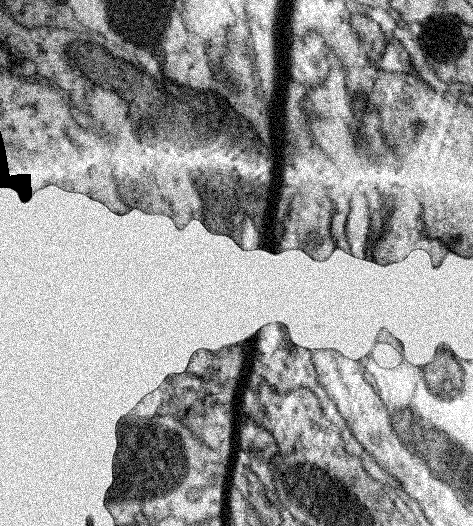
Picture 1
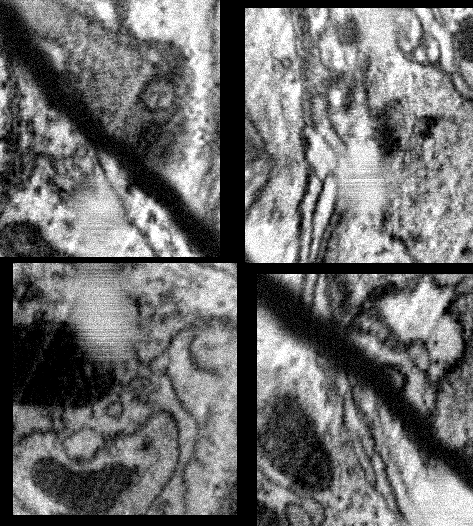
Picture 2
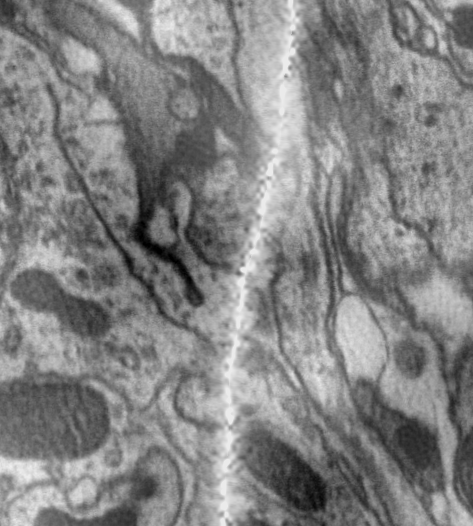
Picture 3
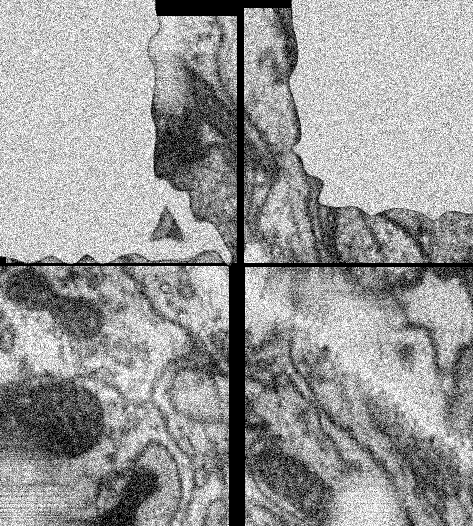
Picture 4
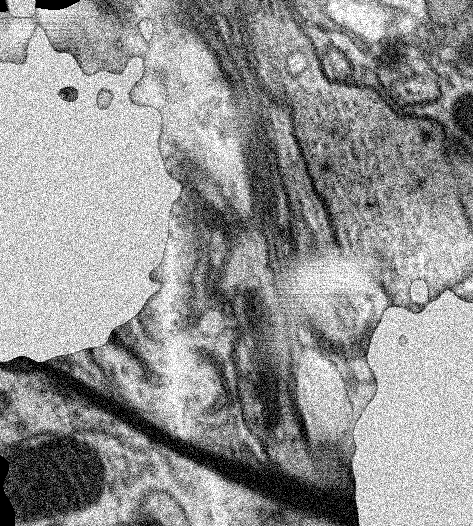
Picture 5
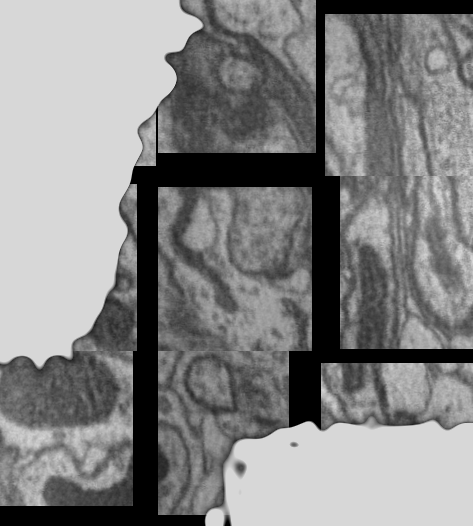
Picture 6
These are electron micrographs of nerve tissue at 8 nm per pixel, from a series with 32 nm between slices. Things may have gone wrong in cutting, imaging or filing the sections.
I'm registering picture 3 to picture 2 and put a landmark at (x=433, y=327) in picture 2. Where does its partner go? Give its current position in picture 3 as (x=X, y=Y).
(x=445, y=303)

